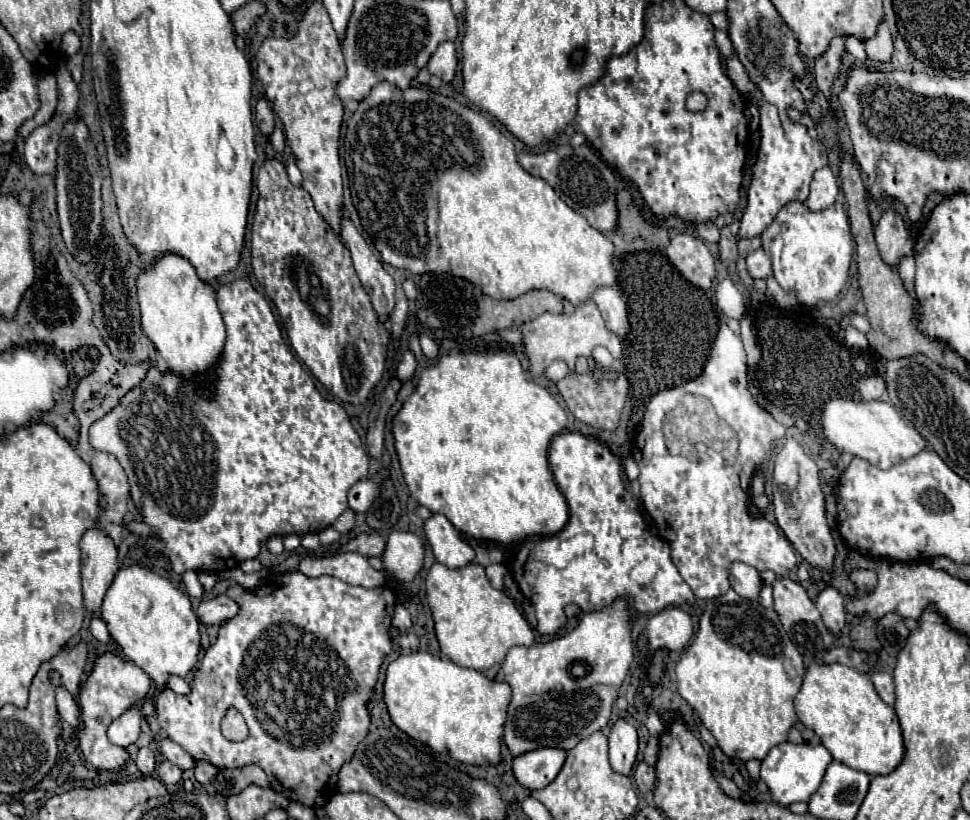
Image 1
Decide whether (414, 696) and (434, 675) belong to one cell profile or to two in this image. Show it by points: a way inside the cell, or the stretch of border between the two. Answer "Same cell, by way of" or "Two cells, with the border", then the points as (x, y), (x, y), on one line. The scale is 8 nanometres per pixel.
Same cell, by way of (428, 690)

